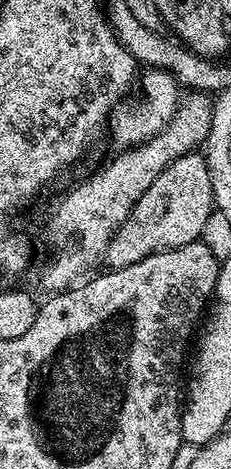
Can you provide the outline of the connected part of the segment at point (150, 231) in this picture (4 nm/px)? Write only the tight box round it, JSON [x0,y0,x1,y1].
[103,151,214,269]

